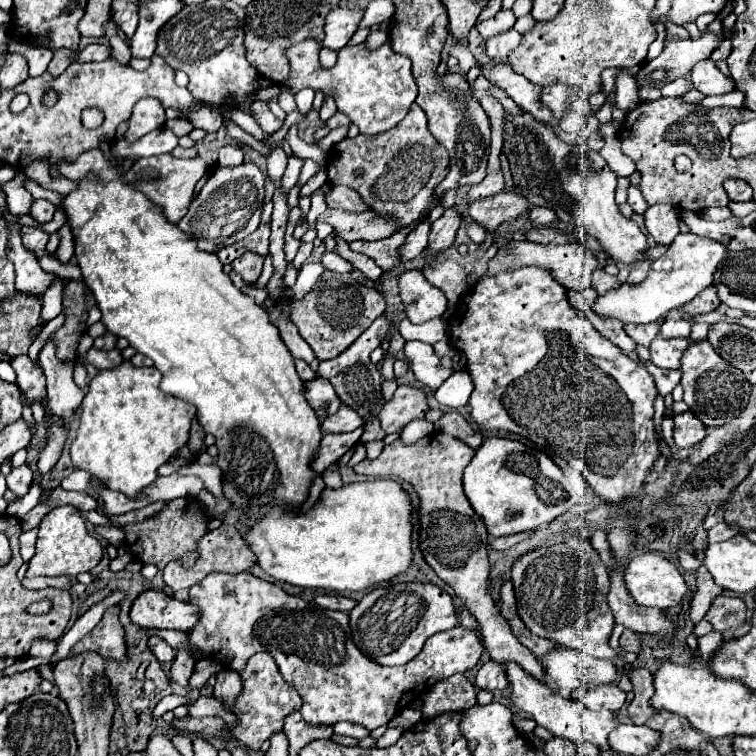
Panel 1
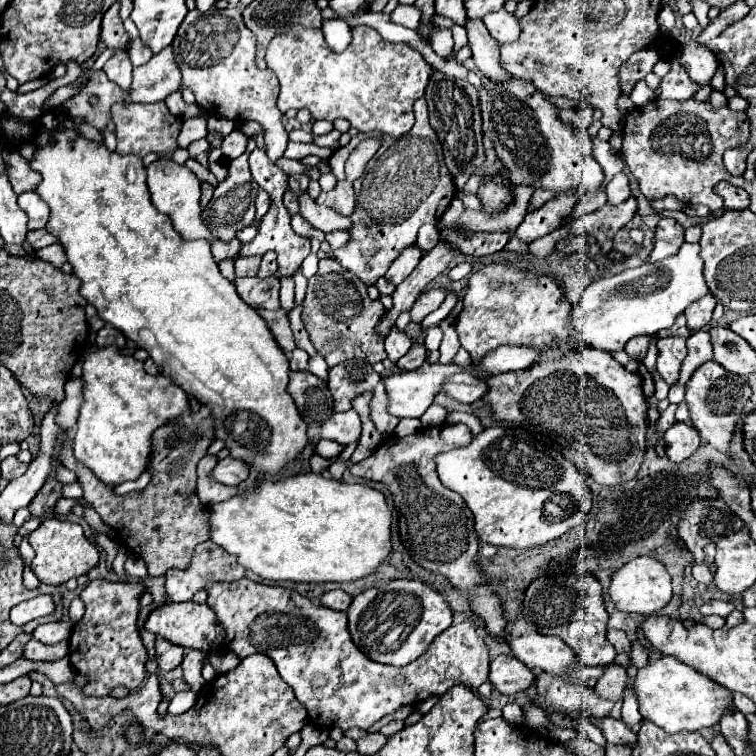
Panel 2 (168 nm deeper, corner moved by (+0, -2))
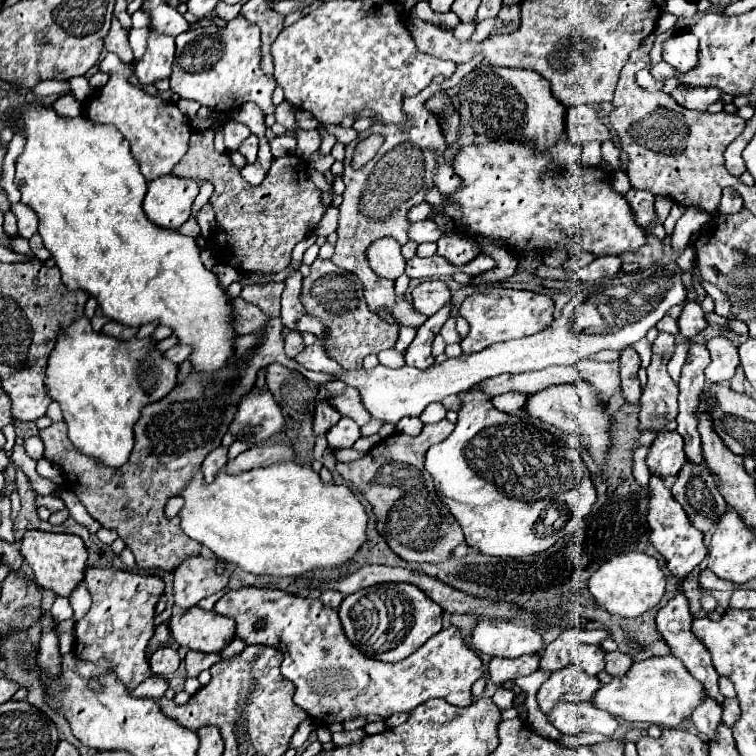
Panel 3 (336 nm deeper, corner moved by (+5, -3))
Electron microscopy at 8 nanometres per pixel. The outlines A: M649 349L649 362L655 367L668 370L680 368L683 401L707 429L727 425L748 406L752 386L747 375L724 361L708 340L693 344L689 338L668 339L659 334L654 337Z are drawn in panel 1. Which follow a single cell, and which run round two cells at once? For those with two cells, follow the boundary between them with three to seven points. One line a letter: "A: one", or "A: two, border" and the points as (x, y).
A: two, border (691, 342), (681, 357), (680, 367)

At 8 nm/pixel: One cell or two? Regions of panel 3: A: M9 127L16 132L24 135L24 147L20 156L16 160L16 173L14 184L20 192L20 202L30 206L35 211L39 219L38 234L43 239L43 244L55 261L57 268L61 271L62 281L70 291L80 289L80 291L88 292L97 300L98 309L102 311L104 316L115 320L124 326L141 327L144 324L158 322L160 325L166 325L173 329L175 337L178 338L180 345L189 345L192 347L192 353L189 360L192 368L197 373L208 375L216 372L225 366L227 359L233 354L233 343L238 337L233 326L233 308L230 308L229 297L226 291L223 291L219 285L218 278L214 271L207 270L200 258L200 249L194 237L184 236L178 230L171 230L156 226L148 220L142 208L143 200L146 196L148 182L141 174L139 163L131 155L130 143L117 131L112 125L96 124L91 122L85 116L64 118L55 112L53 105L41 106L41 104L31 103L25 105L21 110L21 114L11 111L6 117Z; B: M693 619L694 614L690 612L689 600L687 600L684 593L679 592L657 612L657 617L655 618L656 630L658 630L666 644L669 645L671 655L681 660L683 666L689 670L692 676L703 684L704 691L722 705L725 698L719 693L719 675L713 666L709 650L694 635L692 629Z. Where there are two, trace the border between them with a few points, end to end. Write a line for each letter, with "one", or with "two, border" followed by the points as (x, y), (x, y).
A: one
B: one

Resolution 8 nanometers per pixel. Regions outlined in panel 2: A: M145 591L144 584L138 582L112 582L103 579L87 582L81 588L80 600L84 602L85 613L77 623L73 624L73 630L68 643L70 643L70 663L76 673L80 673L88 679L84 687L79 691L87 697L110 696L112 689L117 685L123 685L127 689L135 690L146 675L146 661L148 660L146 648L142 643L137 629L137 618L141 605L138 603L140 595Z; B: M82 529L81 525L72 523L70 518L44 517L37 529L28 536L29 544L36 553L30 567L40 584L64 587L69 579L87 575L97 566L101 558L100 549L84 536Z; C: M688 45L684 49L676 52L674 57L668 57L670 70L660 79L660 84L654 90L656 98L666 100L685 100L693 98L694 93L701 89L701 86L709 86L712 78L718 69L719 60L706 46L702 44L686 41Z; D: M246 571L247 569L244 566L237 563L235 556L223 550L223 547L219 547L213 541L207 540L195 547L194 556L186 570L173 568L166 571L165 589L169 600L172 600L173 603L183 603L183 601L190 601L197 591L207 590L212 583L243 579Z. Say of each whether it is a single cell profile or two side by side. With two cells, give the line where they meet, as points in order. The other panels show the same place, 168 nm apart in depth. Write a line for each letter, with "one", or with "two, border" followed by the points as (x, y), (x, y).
A: one
B: one
C: two, border (679, 52), (680, 62), (686, 74), (700, 86)
D: one

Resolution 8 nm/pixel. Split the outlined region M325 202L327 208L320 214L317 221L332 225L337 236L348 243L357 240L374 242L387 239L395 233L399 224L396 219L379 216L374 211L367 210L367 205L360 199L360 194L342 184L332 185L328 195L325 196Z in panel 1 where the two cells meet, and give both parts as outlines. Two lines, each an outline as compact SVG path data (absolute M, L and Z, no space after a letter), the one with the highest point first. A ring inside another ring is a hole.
M342 184L332 185L328 195L325 196L325 202L327 208L342 209L349 213L367 211L367 205L360 199L360 194Z
M326 208L317 221L332 225L337 236L348 243L387 239L395 233L399 224L396 219L376 215L370 210L356 214L333 208Z

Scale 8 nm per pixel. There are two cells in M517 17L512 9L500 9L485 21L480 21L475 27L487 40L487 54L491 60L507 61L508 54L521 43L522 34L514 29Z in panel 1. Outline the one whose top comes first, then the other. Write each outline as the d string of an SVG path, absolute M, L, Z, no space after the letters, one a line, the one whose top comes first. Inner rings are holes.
M502 8L496 13L496 15L494 15L494 17L490 17L485 21L477 23L475 28L478 33L487 40L489 37L494 36L494 34L501 33L503 30L512 28L516 20L517 17L514 15L511 8Z
M514 26L487 39L487 54L491 60L507 61L508 54L520 45L522 34Z

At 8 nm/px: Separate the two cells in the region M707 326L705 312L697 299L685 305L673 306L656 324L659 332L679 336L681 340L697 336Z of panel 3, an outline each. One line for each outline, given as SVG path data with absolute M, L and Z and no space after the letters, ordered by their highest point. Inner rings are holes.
M697 299L682 305L682 312L677 320L677 326L678 336L681 340L693 338L707 328L708 323L705 320L705 312Z
M682 305L673 306L668 310L667 314L659 320L656 324L657 330L666 334L671 334L672 336L678 336L678 326L677 320L682 312Z

